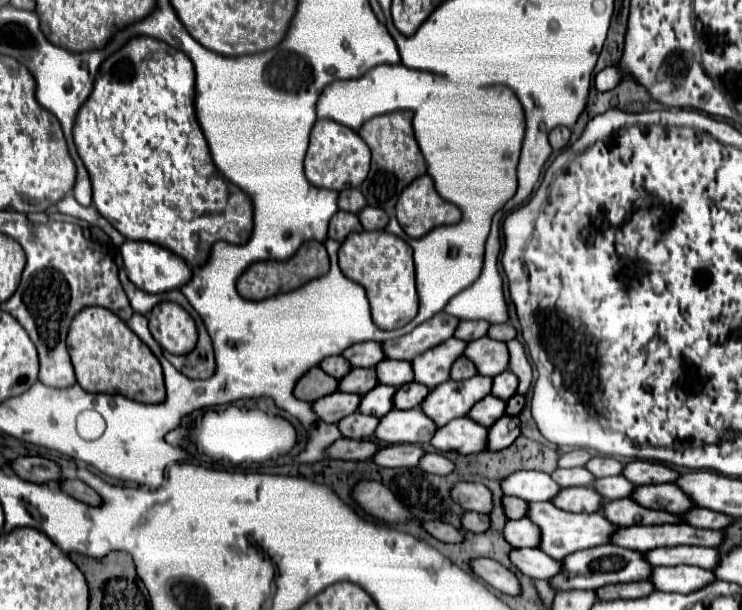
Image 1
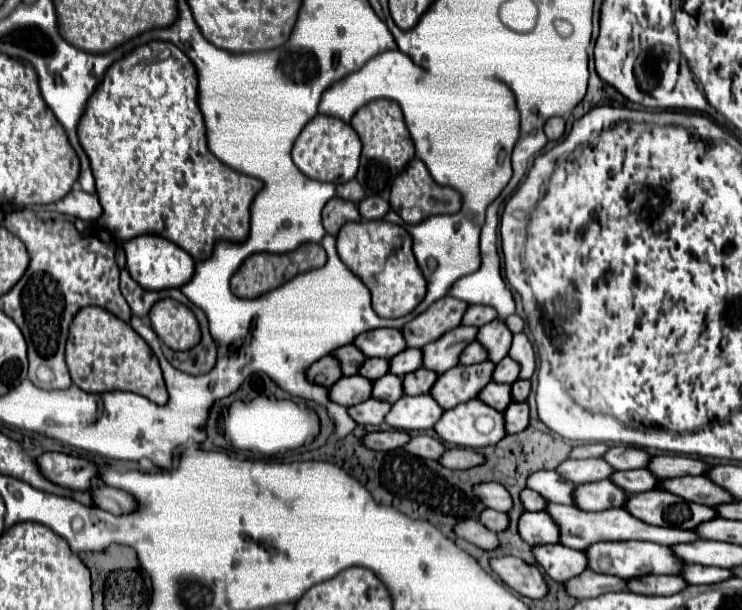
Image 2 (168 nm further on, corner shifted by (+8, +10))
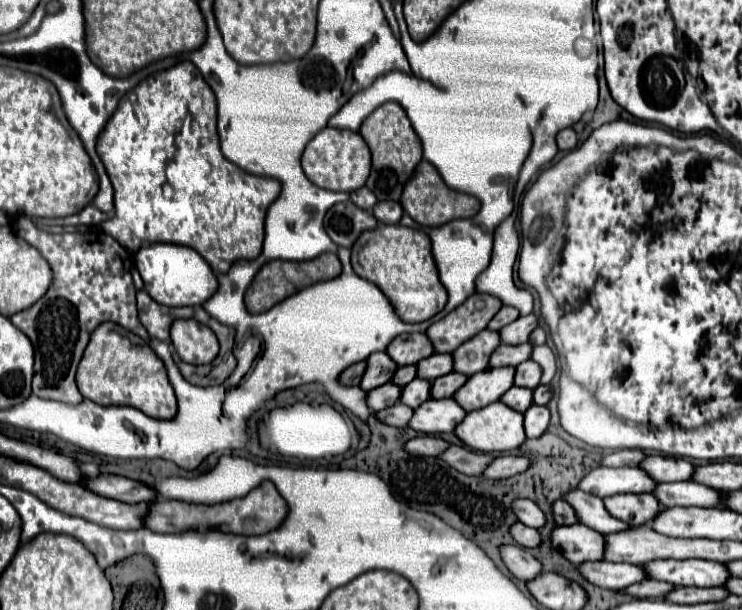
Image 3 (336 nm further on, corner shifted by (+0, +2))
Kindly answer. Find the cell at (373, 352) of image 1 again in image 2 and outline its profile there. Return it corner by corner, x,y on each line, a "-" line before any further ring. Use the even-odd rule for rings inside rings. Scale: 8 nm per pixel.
375,329
363,333
361,337
357,337
355,345
367,357
383,357
383,359
391,359
407,349
401,329

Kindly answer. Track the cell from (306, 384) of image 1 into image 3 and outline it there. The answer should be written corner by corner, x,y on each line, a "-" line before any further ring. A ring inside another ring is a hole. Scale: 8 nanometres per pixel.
361,361
361,363
353,363
353,365
349,365
349,367
341,373
339,383
341,383
341,385
345,385
345,387
359,385
363,371
365,371
365,361

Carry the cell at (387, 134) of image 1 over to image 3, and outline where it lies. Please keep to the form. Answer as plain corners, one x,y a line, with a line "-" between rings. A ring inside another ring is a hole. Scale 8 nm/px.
385,103
363,121
359,133
373,155
373,167
367,179
367,187
375,193
379,201
399,201
405,183
421,161
421,141
413,131
407,113
399,103

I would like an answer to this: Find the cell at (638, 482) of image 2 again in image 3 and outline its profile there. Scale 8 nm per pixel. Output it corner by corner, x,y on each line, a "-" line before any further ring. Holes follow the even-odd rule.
671,481
671,483
657,483
653,495
661,501
661,507
721,507
721,491
709,489
695,481

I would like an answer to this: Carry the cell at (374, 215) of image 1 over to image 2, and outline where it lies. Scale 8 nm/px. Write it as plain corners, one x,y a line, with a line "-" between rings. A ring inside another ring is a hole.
379,195
373,197
365,197
359,203
359,213
363,219
383,219
389,211
389,201
381,199

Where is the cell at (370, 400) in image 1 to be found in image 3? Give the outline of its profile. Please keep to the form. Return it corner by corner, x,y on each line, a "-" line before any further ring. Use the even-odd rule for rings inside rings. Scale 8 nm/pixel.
413,379
409,385
403,387
403,391
401,391
401,403
409,405
411,409
415,409
423,401
429,399
429,389
431,389
429,381
425,381
425,379

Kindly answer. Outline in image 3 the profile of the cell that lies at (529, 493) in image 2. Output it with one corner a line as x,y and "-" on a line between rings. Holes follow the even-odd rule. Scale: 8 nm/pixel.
557,499
553,505
551,505
551,513
553,513
553,519
557,525
573,525
577,523
577,517
575,517
575,511
571,509
569,503

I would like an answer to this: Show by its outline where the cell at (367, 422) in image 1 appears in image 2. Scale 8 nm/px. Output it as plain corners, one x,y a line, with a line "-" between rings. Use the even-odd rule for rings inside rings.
373,397
369,401
349,407
349,415
361,425
381,425
385,421
385,413
389,411
391,411
391,403

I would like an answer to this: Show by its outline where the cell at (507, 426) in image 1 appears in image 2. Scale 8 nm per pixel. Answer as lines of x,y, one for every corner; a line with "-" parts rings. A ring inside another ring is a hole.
511,403
509,409
505,409
505,429
507,433
521,433
529,425
529,405
523,403

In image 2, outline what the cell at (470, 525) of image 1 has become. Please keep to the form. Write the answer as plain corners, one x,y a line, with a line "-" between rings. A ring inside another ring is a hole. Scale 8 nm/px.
485,509
485,513
481,513
479,521
481,521
487,529
491,529
491,531
495,531
495,533
505,531
505,529
509,527
509,515
507,515
507,513
501,513
501,511
493,511
493,509

